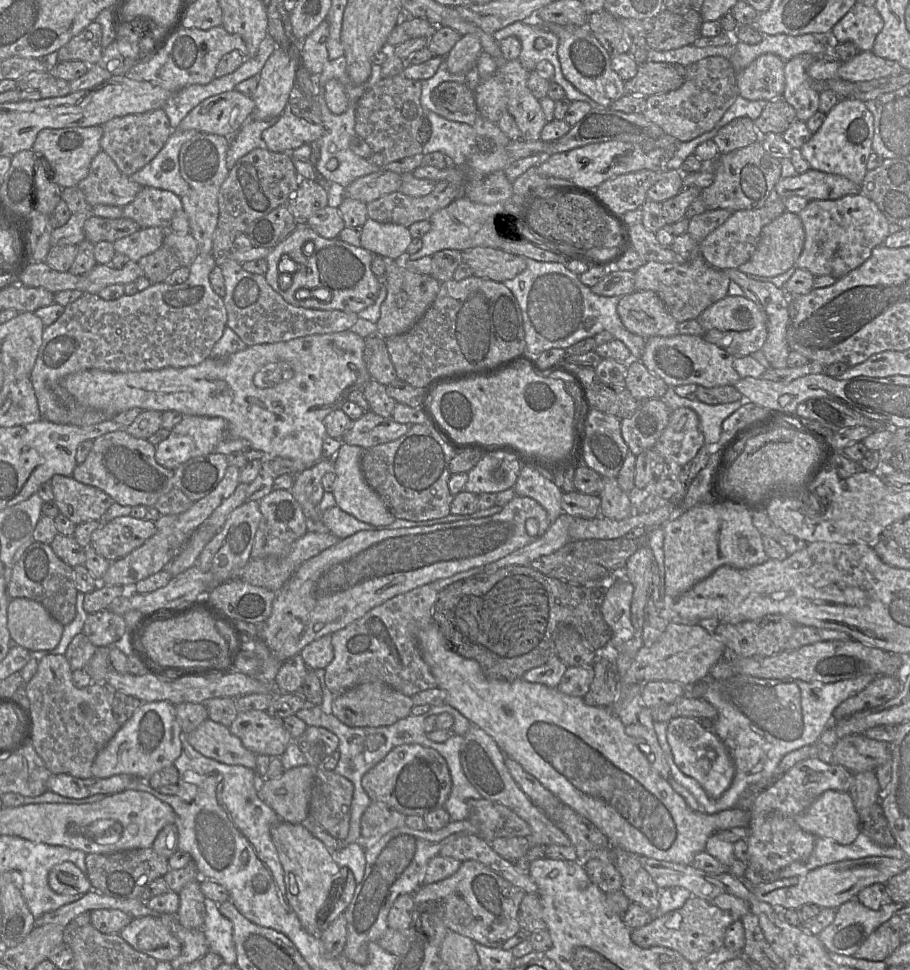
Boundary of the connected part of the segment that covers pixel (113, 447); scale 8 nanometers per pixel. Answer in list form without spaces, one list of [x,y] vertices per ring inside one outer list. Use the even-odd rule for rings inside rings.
[[[125,430],[110,432],[93,440],[93,447],[86,460],[76,466],[72,477],[81,483],[101,489],[120,505],[152,507],[161,496],[174,488],[174,470],[158,464],[155,453],[156,447],[147,439],[135,438]]]

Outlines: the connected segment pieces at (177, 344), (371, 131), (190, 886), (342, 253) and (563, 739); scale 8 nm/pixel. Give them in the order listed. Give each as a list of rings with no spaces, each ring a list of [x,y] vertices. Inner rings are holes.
[[[199,253],[189,267],[188,279],[182,284],[156,283],[134,295],[123,295],[112,301],[104,300],[97,294],[84,293],[65,306],[63,314],[52,324],[45,326],[42,343],[30,373],[41,419],[78,427],[108,420],[102,412],[82,406],[73,399],[63,387],[63,379],[67,375],[89,369],[126,373],[167,367],[182,368],[198,365],[207,359],[227,326],[227,311],[223,298],[215,293],[209,280],[210,273],[215,267],[212,254]]]
[[[397,75],[382,77],[359,98],[355,109],[355,132],[372,149],[368,159],[370,163],[382,167],[403,158],[423,155],[423,145],[418,138],[421,120],[425,115],[420,96],[420,80]]]
[[[200,879],[187,883],[178,895],[180,899],[180,906],[176,913],[178,922],[187,929],[202,930],[206,910]]]
[[[298,225],[288,237],[271,249],[265,259],[268,270],[264,276],[273,290],[293,306],[316,310],[339,310],[358,314],[375,303],[380,291],[380,284],[371,270],[372,257],[373,255],[361,246],[353,246],[339,238],[323,238],[307,225]],[[282,256],[288,256],[298,265],[297,271],[290,273],[291,286],[286,290],[281,289],[278,283],[280,273],[278,266]],[[301,288],[310,291],[325,288],[330,292],[331,299],[328,302],[321,302],[310,296],[303,301],[298,300],[295,293]]]
[[[433,622],[422,629],[419,633],[419,647],[424,661],[436,679],[437,687],[445,694],[445,703],[458,710],[472,725],[483,729],[497,743],[505,756],[518,762],[529,774],[534,776],[546,789],[552,792],[562,803],[570,807],[581,816],[590,820],[609,840],[611,847],[624,849],[628,852],[654,858],[657,860],[670,861],[680,864],[692,865],[697,853],[705,851],[707,840],[718,830],[748,827],[751,813],[748,808],[728,808],[713,814],[695,811],[691,809],[684,798],[678,794],[650,764],[646,755],[640,750],[637,741],[626,733],[625,726],[619,717],[609,707],[594,707],[587,705],[583,698],[566,695],[556,688],[550,688],[538,683],[530,683],[525,680],[501,681],[488,679],[482,672],[478,662],[467,659],[450,648],[438,626]]]

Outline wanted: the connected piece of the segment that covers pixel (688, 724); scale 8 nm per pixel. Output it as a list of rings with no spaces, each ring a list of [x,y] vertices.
[[[676,717],[668,722],[667,740],[674,761],[686,775],[697,780],[712,798],[719,798],[731,785],[735,766],[721,739],[692,717]]]

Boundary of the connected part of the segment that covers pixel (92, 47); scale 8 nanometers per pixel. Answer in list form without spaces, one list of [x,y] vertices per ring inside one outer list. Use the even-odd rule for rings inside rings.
[[[93,21],[57,51],[58,62],[79,60],[97,64],[103,53],[101,40],[101,25]]]

